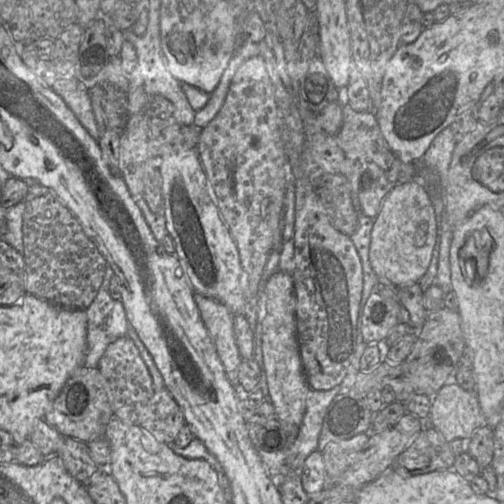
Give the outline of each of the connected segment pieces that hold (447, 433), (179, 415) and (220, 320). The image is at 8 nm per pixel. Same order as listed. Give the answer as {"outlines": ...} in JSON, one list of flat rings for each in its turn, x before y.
{"outlines":[[[456,383,443,385,432,397,428,421,430,422,430,425,432,425,449,443,456,438,470,439,477,429,486,425,485,417,481,411,476,393,474,391,466,391]],[[163,388,140,410,137,425,150,432,158,441,172,443,185,425,183,412,170,392]],[[194,293,193,297,225,374,230,383,238,387,242,358,235,338,234,314,218,300,199,293]]]}

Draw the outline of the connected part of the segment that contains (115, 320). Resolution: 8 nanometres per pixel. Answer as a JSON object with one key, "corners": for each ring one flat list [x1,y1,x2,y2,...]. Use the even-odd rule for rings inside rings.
{"corners":[[104,278,95,299,85,310,88,319,88,326,87,350,84,365,87,367,97,368,98,362,108,345,120,337,127,336,128,333,129,322,123,303,121,300,115,300,110,296,109,283,110,280,105,280]]}

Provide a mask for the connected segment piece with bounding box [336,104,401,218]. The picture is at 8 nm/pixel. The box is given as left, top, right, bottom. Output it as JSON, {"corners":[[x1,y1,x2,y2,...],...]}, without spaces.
{"corners":[[349,104,342,105,342,125,336,138,345,154,341,174,348,179,351,192,357,194,364,214,375,218,384,199,397,184,401,160,387,145,373,111,357,112]]}

